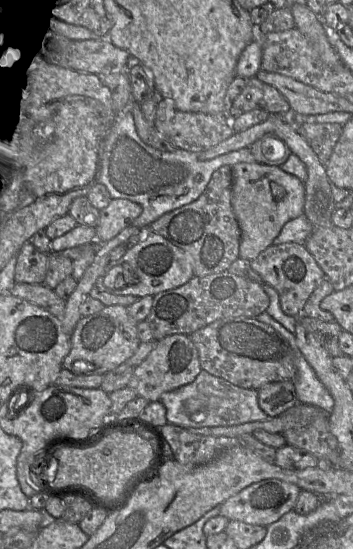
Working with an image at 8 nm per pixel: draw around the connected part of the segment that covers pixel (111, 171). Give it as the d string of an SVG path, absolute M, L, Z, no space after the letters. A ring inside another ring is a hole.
M126 109L117 114L105 139L98 182L106 186L112 199L129 199L142 206L142 213L132 222L132 226L143 228L149 227L165 213L198 199L218 168L256 161L249 148L232 151L211 160L200 160L197 153L183 149L159 151L139 137L133 114Z

